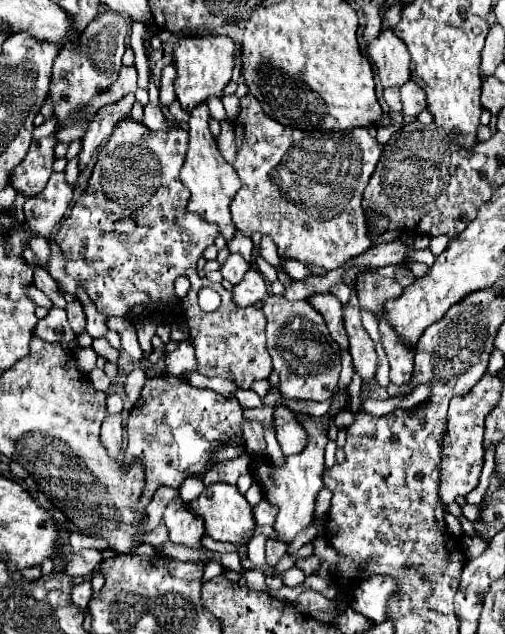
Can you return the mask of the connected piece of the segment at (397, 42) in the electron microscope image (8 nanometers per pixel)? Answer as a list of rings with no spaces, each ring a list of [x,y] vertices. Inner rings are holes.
[[[392,29],[380,31],[372,43],[368,43],[368,57],[378,69],[378,77],[384,87],[402,87],[410,79],[410,55],[402,39]]]

